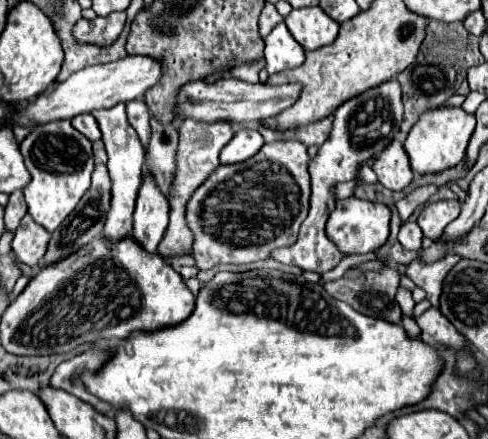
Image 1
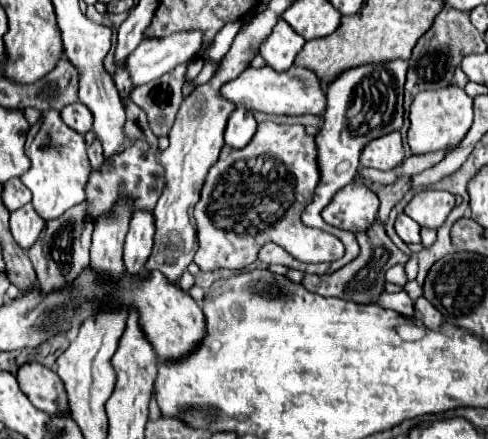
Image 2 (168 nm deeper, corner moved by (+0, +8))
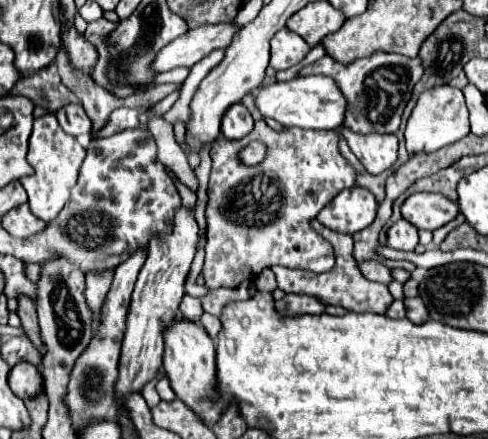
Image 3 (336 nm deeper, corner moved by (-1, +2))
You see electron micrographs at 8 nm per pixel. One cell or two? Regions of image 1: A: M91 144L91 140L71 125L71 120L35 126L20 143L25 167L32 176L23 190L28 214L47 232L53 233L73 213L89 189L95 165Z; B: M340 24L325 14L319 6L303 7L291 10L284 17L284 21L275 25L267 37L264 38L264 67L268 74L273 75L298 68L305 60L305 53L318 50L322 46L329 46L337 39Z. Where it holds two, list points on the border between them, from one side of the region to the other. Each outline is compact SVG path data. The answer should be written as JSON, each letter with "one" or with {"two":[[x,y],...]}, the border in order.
{"A":"one","B":{"two":[[284,21],[283,23],[292,37],[306,51]]}}

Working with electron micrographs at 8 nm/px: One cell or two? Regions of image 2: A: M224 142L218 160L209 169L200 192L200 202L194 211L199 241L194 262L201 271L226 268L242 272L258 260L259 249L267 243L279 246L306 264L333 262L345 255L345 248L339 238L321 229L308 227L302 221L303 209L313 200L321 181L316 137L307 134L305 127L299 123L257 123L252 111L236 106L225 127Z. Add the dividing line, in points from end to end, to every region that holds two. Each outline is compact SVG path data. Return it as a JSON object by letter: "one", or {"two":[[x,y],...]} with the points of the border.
{"A":{"two":[[258,123],[255,132],[245,145],[238,148],[225,145]]}}

